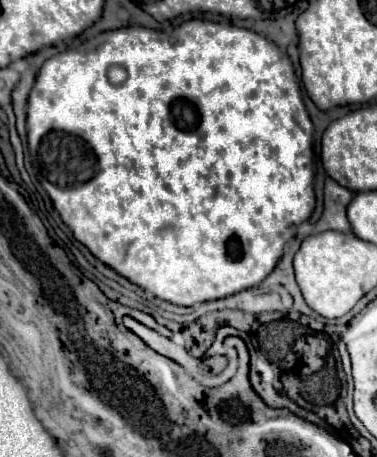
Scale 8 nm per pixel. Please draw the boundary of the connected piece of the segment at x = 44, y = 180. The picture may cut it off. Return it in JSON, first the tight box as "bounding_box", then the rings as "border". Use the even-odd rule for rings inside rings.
{"bounding_box":[28,18,314,306],"border":[[[200,18],[182,22],[169,34],[144,26],[128,26],[102,32],[96,38],[74,47],[74,50],[60,52],[46,60],[28,98],[28,148],[32,164],[38,170],[40,184],[50,194],[54,208],[70,226],[74,238],[82,242],[100,262],[114,268],[118,274],[122,274],[142,290],[148,290],[154,296],[178,306],[194,306],[258,286],[282,258],[284,246],[290,238],[294,238],[298,224],[308,220],[314,210],[314,126],[302,102],[300,84],[296,80],[292,62],[288,76],[288,60],[288,54],[262,34],[232,24]],[[112,66],[122,66],[128,72],[124,84],[112,84],[108,80],[106,72]]]}

